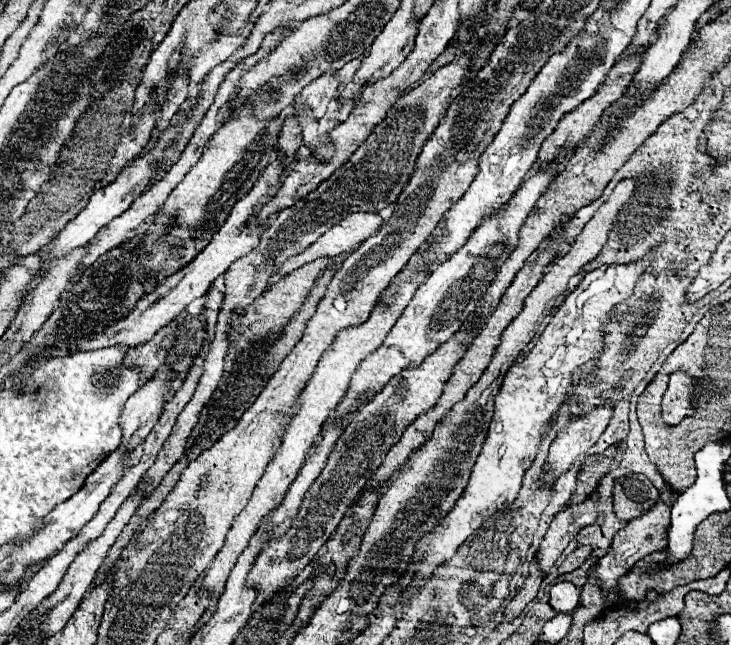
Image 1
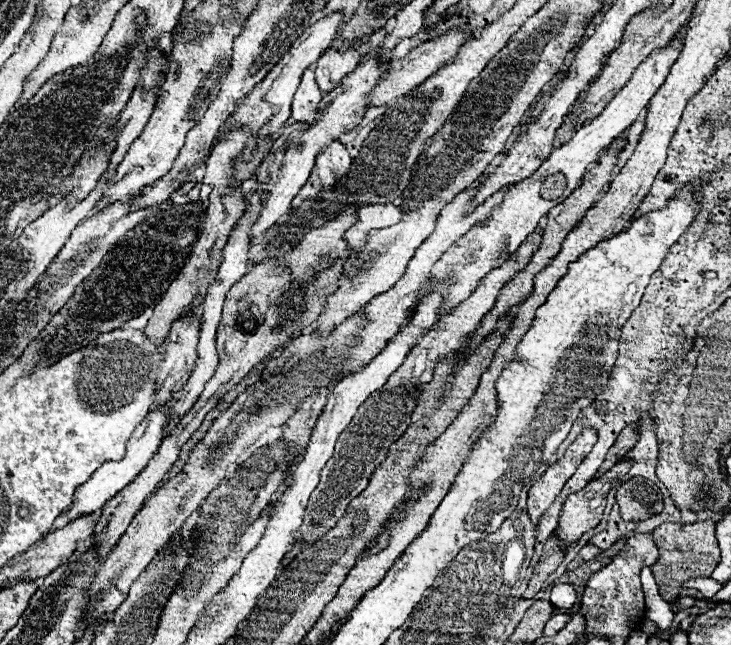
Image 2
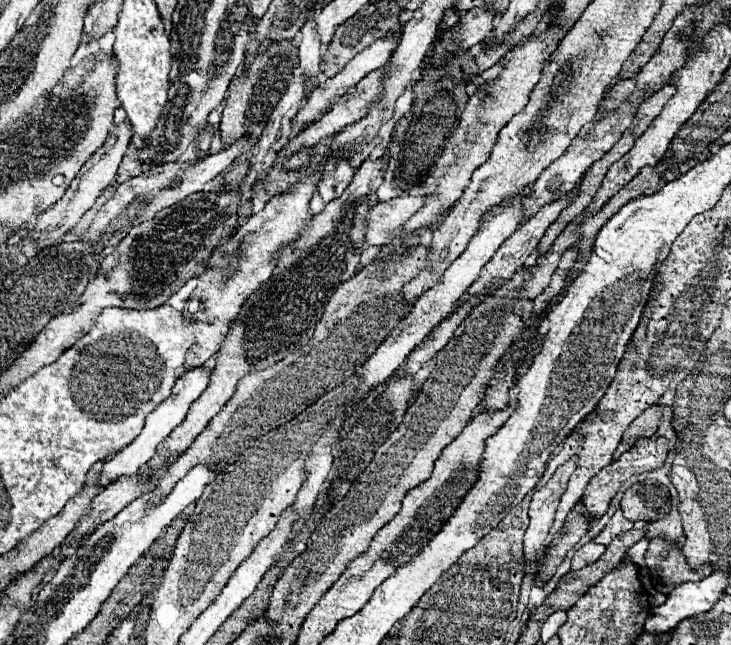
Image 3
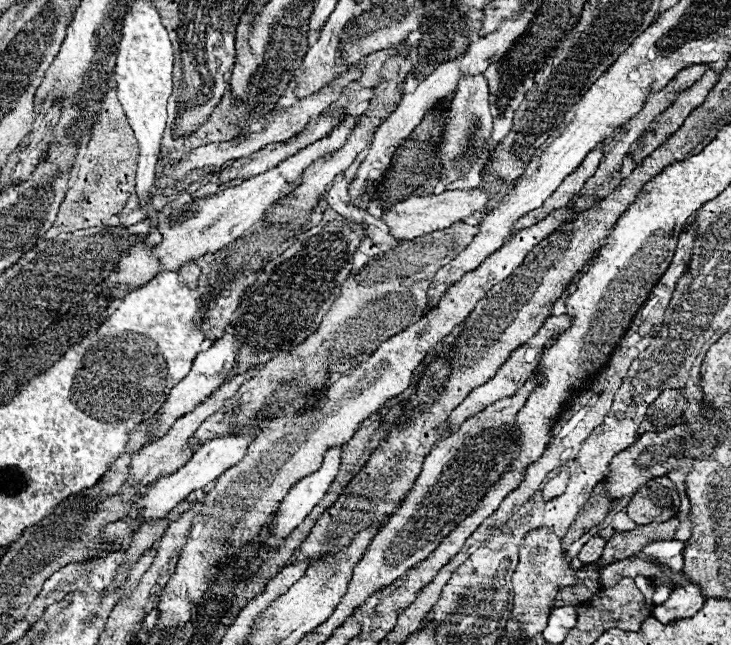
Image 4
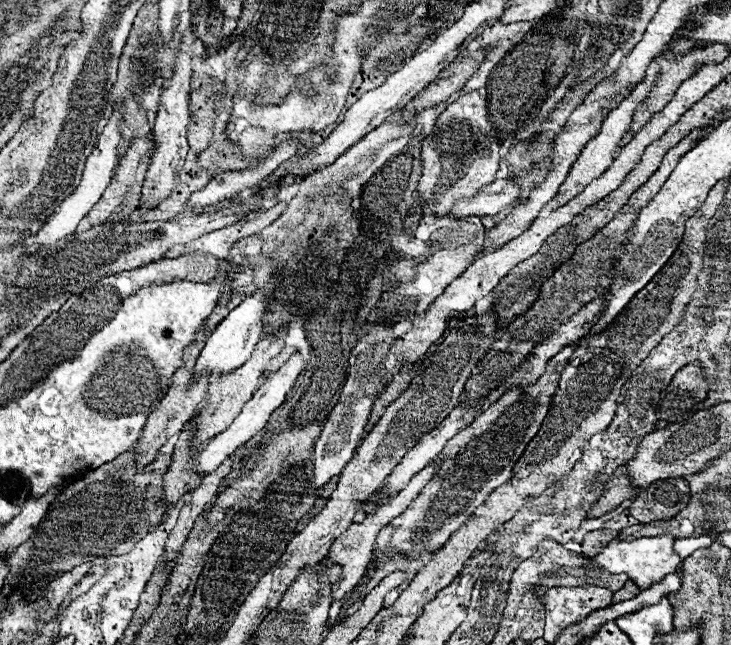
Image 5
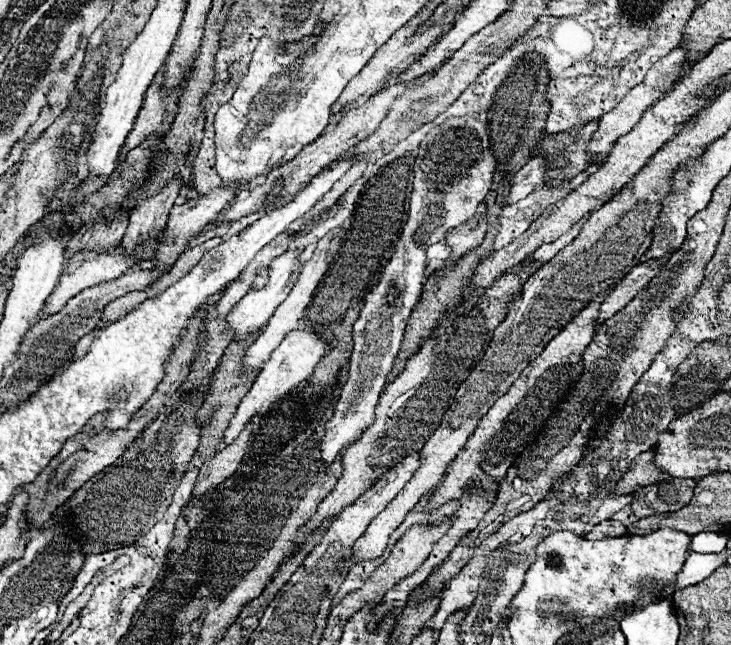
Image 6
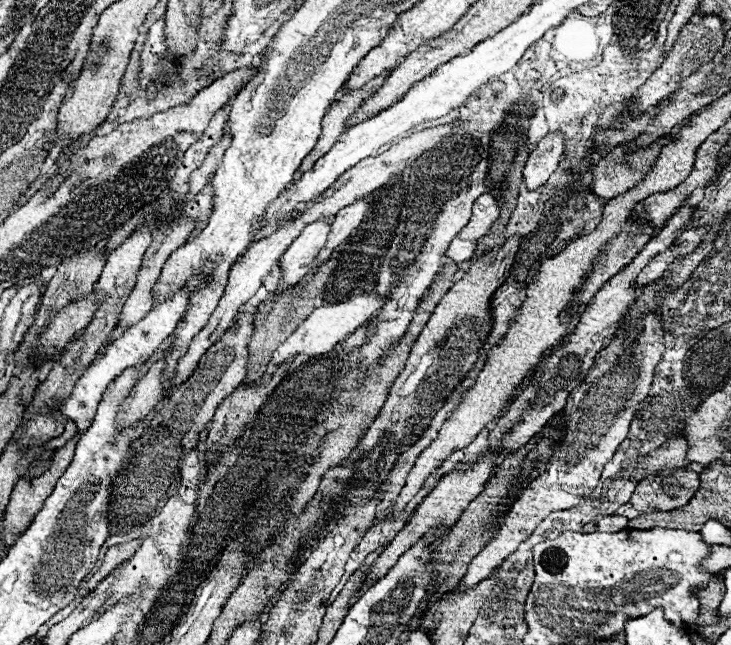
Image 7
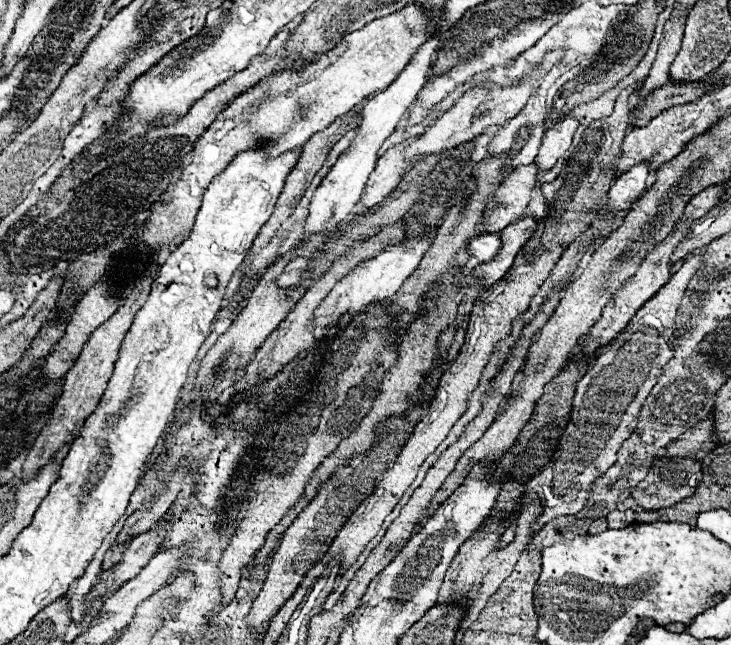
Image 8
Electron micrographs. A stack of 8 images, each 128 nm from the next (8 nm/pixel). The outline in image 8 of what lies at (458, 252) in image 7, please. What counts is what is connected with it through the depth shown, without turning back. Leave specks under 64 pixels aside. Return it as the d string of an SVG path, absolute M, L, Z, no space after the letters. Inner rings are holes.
M482 234L478 238L474 238L468 244L470 254L478 260L478 262L488 262L492 258L496 258L498 250L502 248L502 240L498 234Z

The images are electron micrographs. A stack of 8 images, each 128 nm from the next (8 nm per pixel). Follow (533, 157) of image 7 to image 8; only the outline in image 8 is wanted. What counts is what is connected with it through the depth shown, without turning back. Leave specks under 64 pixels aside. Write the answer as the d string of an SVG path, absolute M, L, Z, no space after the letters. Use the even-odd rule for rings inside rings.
M564 118L544 134L540 152L536 156L536 164L540 170L550 170L558 162L558 158L570 148L578 124L580 122L576 118Z

